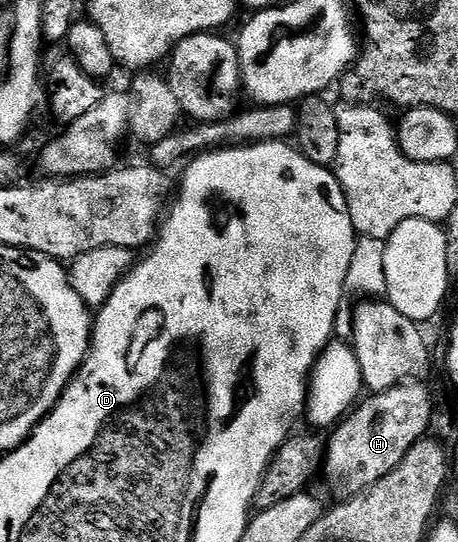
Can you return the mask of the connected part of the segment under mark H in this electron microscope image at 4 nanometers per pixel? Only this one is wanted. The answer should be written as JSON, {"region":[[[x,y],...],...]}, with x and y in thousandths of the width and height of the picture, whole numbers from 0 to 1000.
{"region":[[[902,701],[810,725],[801,742],[784,740],[727,788],[729,803],[707,823],[707,852],[712,845],[712,889],[731,921],[753,923],[847,878],[847,871],[891,841],[891,827],[932,806],[948,742],[930,708],[921,701]]]}

